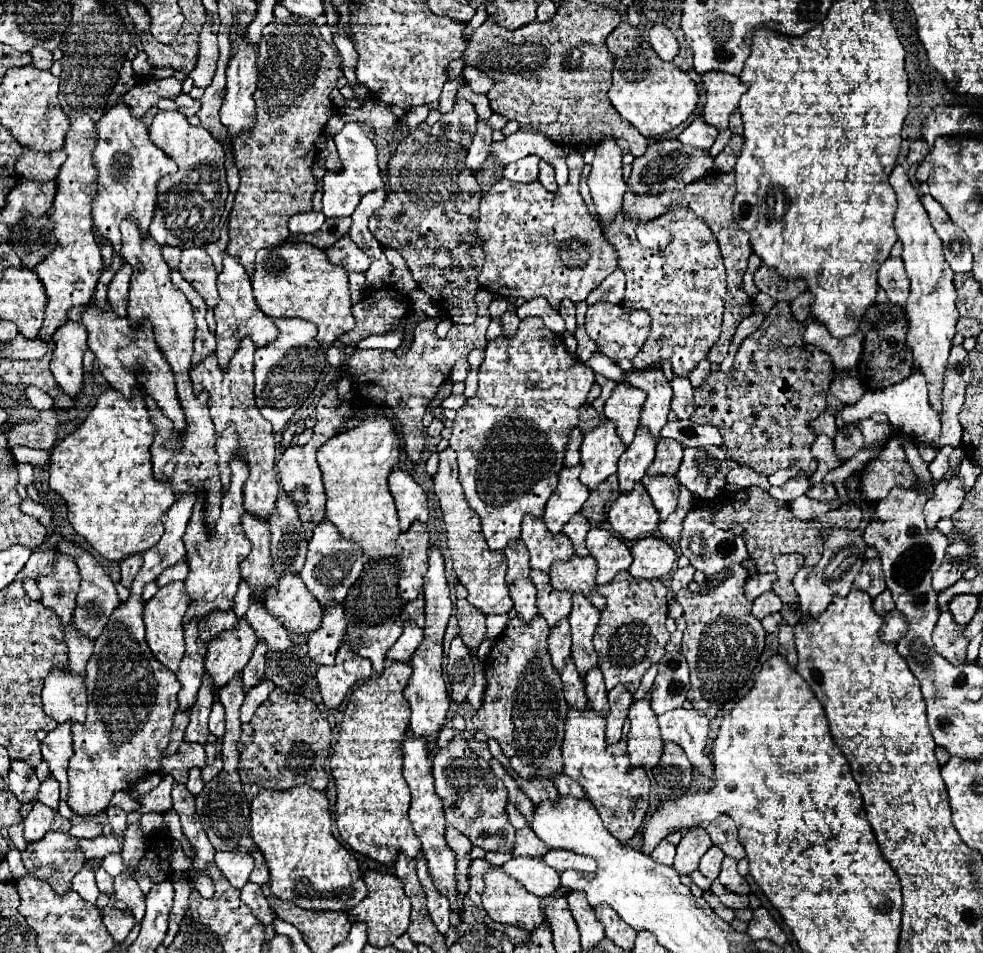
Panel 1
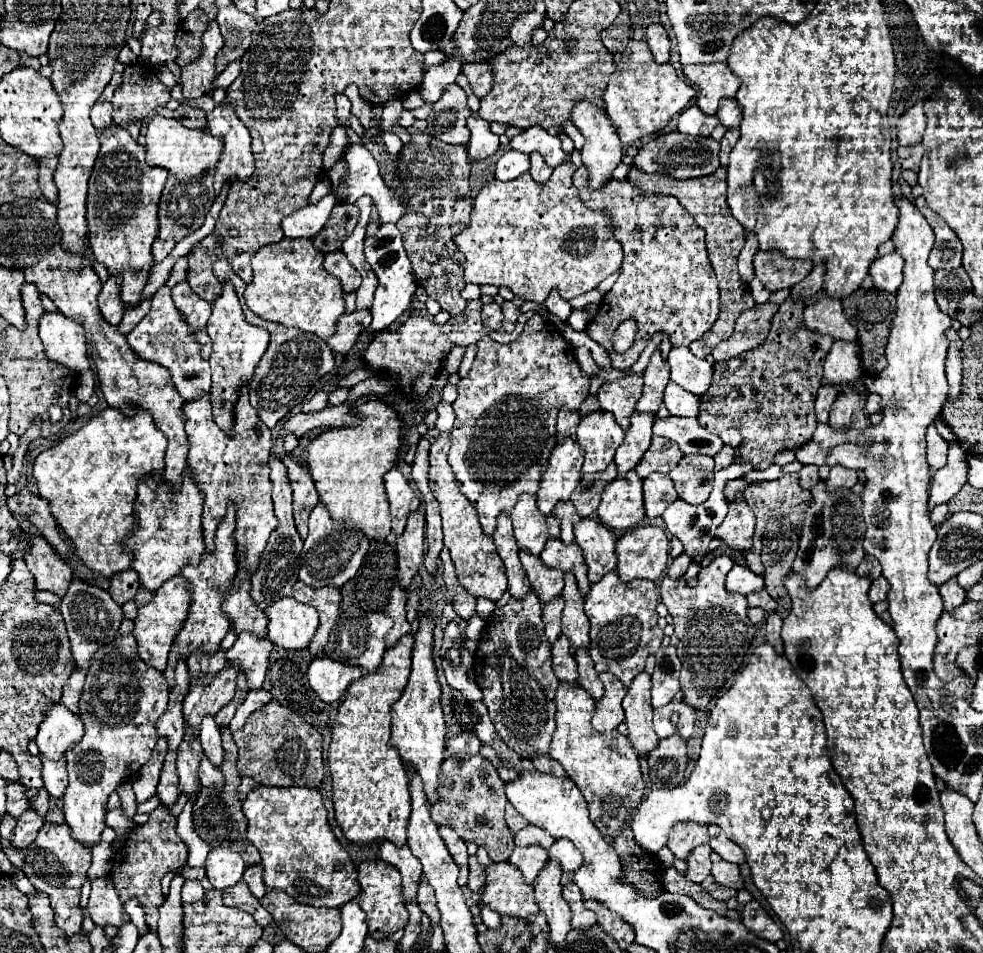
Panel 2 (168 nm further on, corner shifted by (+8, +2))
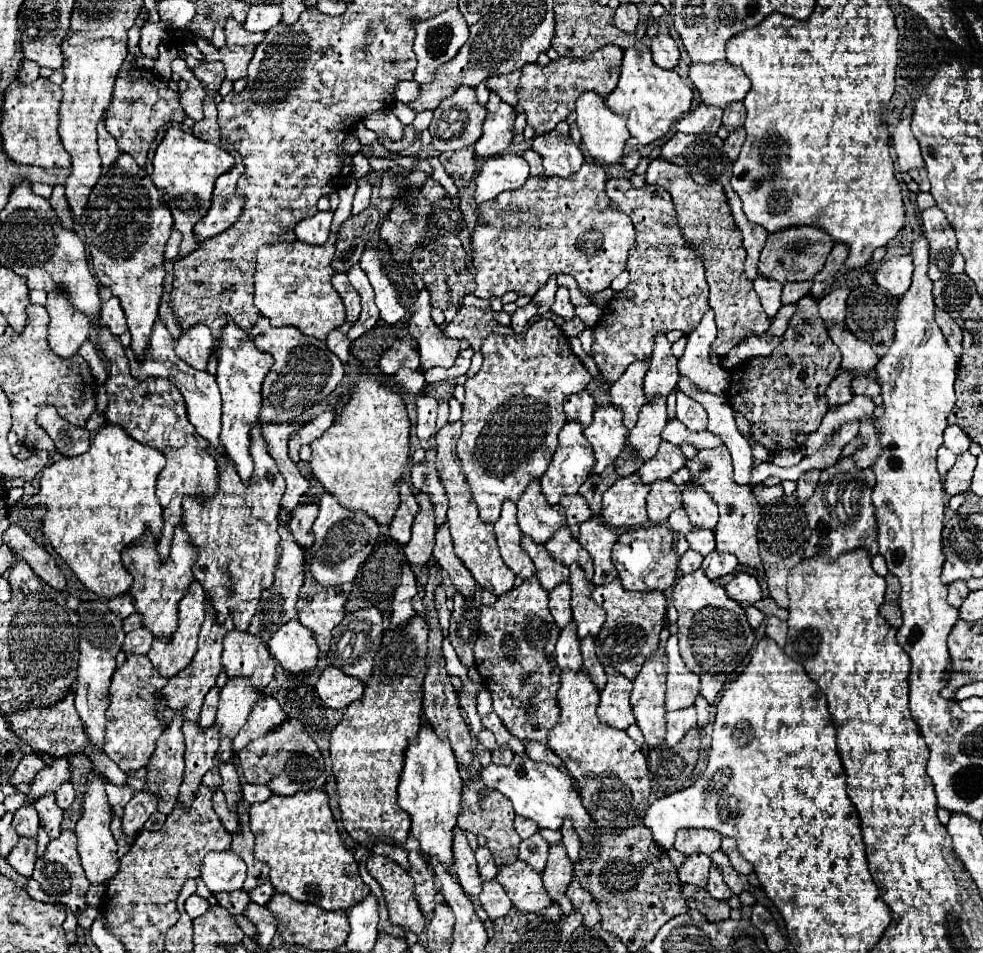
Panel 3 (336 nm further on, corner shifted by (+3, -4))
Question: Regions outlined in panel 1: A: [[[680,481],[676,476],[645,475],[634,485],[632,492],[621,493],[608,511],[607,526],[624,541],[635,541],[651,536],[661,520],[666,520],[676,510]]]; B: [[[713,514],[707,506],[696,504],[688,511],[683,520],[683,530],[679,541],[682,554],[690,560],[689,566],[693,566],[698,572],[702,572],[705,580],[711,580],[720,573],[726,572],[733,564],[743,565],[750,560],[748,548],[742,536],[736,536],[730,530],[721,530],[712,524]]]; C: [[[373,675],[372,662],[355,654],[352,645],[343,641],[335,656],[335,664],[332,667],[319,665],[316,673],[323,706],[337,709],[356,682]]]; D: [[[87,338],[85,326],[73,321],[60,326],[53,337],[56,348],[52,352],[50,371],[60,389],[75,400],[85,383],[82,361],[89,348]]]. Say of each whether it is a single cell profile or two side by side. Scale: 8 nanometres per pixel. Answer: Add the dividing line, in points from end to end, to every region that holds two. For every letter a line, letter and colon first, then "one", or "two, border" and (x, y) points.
A: two, border (641, 482), (651, 501), (661, 519)
B: one
C: one
D: one

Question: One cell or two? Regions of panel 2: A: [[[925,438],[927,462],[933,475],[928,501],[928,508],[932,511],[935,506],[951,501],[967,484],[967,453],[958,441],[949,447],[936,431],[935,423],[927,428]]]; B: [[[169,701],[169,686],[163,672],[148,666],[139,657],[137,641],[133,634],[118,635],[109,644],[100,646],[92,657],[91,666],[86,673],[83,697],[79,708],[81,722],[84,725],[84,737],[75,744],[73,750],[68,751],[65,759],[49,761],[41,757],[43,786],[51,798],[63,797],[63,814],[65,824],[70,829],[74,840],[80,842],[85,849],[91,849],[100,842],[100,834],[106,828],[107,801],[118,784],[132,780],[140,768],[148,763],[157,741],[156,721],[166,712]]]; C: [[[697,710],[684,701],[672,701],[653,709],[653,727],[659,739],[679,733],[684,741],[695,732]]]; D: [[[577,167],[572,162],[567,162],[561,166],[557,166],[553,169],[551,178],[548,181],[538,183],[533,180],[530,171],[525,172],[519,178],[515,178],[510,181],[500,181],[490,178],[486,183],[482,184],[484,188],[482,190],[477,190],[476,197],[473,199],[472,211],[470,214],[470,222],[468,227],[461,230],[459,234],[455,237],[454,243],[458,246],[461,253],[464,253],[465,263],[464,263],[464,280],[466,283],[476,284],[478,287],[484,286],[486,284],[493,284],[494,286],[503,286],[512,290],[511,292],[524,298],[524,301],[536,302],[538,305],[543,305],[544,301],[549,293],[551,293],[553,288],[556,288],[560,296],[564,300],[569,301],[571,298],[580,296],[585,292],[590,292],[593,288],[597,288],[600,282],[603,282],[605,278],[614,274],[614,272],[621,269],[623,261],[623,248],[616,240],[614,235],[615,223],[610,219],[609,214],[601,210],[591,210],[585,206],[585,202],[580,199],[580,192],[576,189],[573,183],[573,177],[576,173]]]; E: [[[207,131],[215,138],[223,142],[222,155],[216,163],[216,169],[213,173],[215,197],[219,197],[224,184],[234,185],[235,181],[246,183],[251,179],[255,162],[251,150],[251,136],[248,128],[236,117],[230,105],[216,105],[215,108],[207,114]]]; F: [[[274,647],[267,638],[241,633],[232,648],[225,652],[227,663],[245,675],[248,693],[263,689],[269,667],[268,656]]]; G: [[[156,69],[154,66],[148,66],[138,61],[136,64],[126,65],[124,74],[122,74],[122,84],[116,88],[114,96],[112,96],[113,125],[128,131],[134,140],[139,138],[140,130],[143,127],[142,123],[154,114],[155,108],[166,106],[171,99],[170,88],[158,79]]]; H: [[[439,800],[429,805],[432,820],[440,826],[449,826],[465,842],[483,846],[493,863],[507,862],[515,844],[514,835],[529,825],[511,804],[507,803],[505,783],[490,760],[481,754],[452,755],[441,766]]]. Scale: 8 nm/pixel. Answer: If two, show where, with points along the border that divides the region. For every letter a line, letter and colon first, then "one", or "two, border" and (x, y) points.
A: two, border (949, 447), (946, 452), (944, 465), (932, 471)
B: two, border (65, 759), (68, 782), (62, 794), (63, 796)
C: one
D: one
E: one
F: one
G: one
H: two, border (506, 802), (504, 818), (507, 827), (514, 834)

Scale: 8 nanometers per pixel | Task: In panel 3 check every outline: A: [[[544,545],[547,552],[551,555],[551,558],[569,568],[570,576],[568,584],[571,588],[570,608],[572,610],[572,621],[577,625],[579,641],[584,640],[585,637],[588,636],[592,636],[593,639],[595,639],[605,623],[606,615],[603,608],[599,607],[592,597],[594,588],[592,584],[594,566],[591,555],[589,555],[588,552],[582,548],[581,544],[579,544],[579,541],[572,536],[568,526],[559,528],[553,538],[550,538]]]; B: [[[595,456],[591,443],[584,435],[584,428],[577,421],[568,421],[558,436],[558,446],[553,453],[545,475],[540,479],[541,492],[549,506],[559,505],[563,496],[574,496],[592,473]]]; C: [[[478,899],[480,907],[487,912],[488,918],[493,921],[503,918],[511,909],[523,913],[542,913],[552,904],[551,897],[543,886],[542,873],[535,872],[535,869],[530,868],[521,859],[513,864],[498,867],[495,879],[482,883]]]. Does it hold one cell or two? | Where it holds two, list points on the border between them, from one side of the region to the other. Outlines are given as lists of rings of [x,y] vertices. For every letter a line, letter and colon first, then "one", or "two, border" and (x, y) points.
A: two, border (567, 566), (574, 562), (582, 570), (585, 578), (591, 582)
B: one
C: two, border (495, 878), (504, 890), (512, 908)

